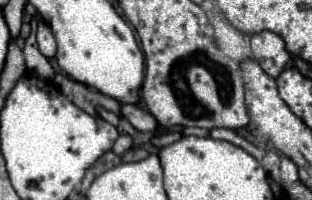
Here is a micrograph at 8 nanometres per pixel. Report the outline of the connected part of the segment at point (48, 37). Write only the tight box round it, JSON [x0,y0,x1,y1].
[37,19,57,57]

